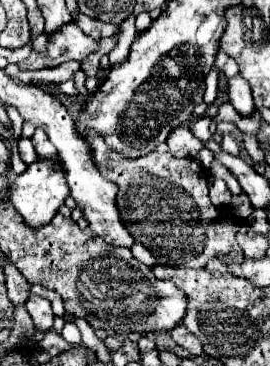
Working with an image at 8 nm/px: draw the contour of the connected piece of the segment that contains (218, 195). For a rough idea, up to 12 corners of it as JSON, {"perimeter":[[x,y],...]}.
{"perimeter":[[223,179],[209,185],[211,203],[221,209],[231,205],[231,193]]}

